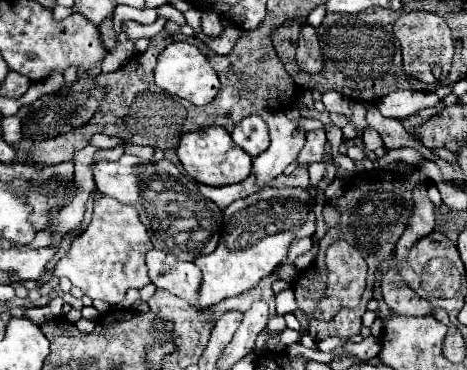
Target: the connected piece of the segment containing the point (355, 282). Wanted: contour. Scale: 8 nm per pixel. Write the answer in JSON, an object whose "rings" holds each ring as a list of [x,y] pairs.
{"rings":[[[334,242],[326,250],[328,290],[316,308],[316,316],[330,320],[338,306],[356,308],[366,288],[366,262],[346,242]]]}

